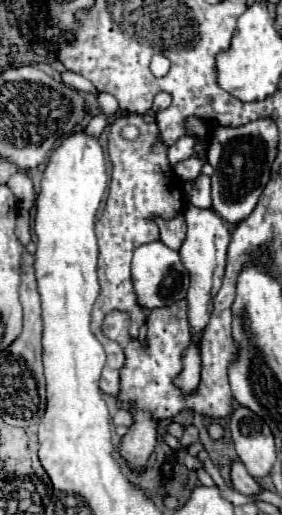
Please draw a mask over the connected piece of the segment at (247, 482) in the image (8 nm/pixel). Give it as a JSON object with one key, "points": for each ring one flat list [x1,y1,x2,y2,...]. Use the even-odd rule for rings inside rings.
{"points":[[231,461,231,483,233,483,233,489,237,489,243,495,253,495,261,491,259,483,247,473,241,461]]}

